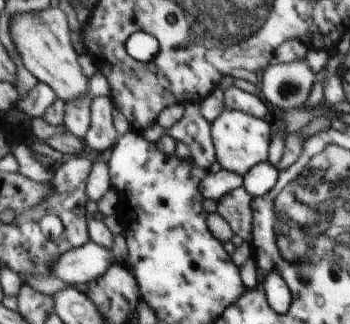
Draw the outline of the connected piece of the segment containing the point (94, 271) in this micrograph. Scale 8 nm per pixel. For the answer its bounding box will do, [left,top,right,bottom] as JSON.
[52,241,113,284]

